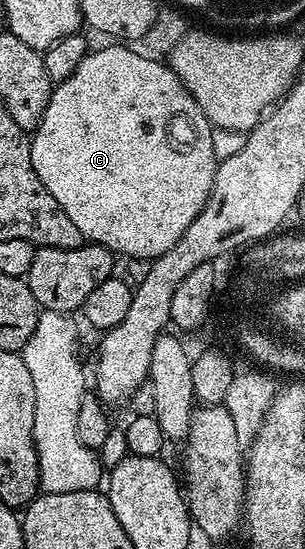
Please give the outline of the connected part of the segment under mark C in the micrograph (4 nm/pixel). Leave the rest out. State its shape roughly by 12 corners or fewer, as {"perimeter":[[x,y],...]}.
{"perimeter":[[92,49],[33,131],[88,243],[160,258],[213,188],[166,61]]}

